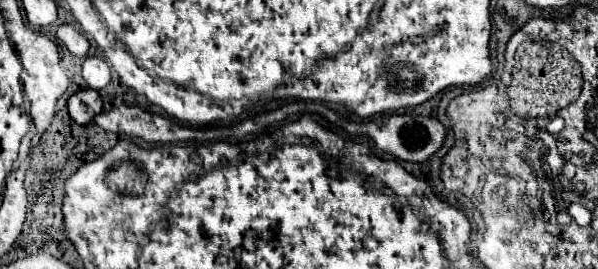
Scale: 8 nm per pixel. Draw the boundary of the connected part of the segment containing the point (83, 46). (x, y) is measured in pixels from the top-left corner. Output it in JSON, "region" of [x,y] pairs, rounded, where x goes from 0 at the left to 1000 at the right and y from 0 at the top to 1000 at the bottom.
{"region":[[[99,93],[95,100],[95,145],[102,160],[109,160],[109,175],[129,204],[129,212],[145,212],[149,190],[149,152],[142,130],[135,130],[129,108],[122,108],[119,93]]]}

